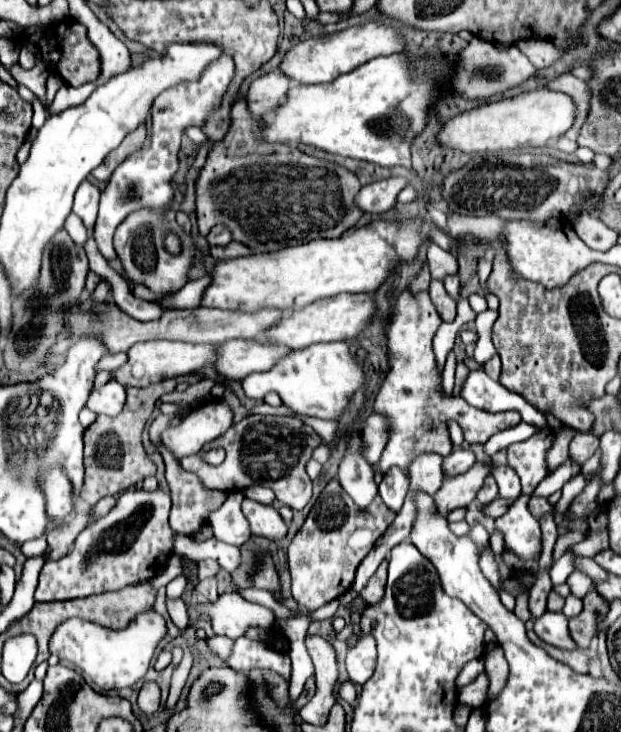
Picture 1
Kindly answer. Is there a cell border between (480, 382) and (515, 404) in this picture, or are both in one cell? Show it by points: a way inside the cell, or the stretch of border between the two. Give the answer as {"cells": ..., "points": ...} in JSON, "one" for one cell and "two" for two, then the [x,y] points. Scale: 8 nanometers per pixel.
{"cells":"one","points":[[488,382]]}

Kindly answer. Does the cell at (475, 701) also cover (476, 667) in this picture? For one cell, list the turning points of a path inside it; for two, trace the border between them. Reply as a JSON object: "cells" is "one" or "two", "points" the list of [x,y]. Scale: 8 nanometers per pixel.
{"cells":"two","points":[[458,688],[468,686],[469,684],[471,684],[471,682],[474,682],[477,679],[477,676],[481,672],[484,671]]}

